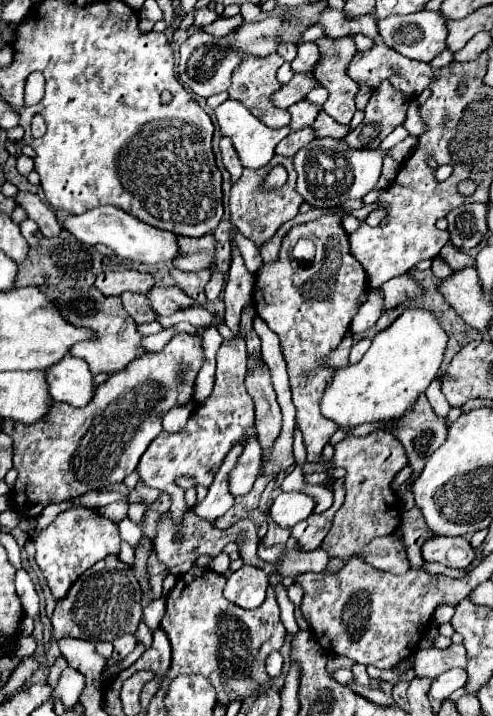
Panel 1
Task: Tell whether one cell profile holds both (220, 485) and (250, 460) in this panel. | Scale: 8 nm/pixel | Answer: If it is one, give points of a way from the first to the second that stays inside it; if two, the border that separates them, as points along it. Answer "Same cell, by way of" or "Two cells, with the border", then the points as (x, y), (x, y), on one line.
Two cells, with the border (235, 497), (230, 492), (229, 477), (231, 471), (234, 470), (234, 468), (238, 465), (238, 460), (242, 455), (243, 447), (246, 447), (248, 440)

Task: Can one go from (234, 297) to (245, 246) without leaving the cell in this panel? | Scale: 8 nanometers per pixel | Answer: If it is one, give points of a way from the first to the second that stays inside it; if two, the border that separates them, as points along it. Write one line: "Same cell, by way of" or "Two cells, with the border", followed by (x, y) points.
Two cells, with the border (236, 248), (240, 251), (243, 261), (245, 262), (246, 268), (248, 268), (248, 270), (250, 270), (250, 272), (253, 272), (254, 274)

